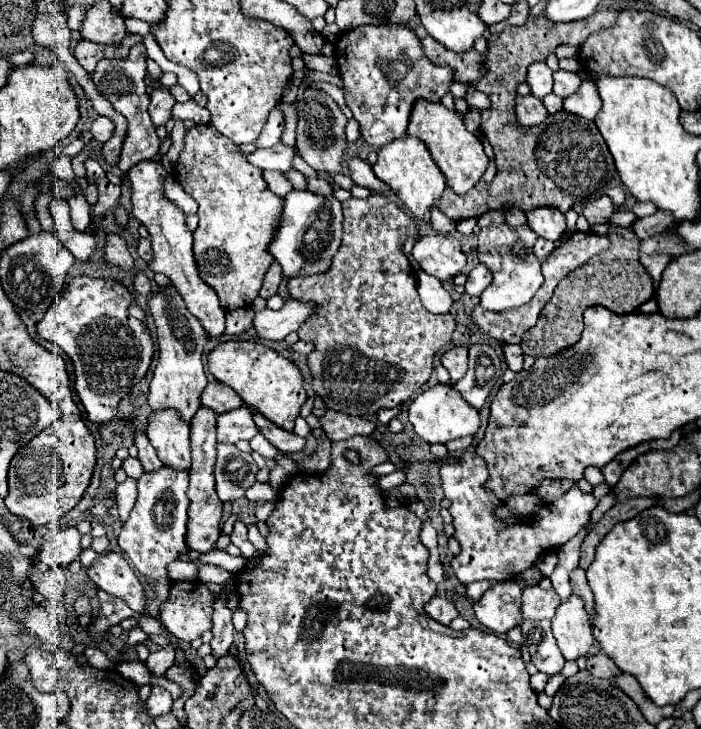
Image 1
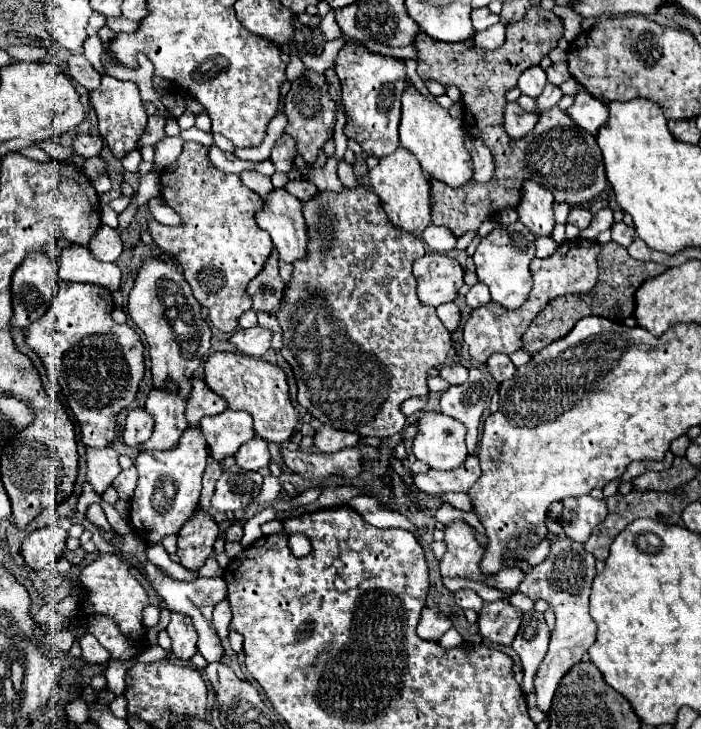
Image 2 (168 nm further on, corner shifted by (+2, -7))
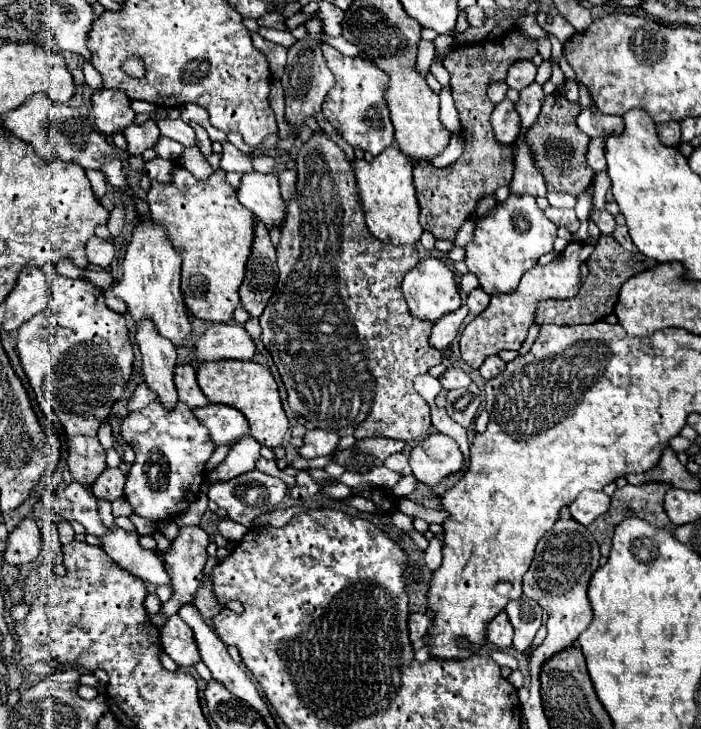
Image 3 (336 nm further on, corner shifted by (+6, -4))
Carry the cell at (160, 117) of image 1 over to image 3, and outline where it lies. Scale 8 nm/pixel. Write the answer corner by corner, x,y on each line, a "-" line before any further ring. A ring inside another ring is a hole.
147,120
145,124
131,124
123,130
125,140
127,140
127,150
131,156
141,156
145,150
153,148
159,140
159,132
157,132
157,124
153,124
153,120

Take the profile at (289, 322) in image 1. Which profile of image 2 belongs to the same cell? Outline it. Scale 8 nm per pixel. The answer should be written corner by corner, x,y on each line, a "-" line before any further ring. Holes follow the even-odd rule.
251,327
251,329
237,329
233,335
231,335
231,343
245,355
249,357
263,357
269,349
271,349
271,337
273,337
273,331
267,329
267,327

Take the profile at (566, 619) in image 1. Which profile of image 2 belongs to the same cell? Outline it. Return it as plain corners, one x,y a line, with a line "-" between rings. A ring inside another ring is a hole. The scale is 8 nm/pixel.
547,517
547,529
555,531
559,539
551,545
551,553
547,555
547,559
541,565
535,565
531,571
527,571
519,589
525,595
533,595
533,599
545,599
553,607
557,617
555,629
551,633
547,657
543,659
541,669
537,669
537,679
535,679
537,707
543,709
545,713
551,707
559,681
573,665
581,661
587,649
595,643
595,635
597,635
595,621
589,615
589,591
591,591
591,581
595,577
595,559
593,555
585,553
583,543
573,543
569,539
553,517

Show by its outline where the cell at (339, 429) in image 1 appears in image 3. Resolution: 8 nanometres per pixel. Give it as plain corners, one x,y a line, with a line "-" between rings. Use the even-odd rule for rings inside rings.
311,430
303,438
303,446
299,448
301,458
317,458
317,456
327,456
333,454
337,448
339,436
327,430

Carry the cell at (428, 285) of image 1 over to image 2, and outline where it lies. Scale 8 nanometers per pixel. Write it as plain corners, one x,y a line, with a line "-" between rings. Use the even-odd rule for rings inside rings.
443,303
443,305
439,305
439,307
437,307
437,315
439,315
439,319
443,321
443,325
445,325
451,333
457,329
461,315
459,315
459,307
457,307
455,303

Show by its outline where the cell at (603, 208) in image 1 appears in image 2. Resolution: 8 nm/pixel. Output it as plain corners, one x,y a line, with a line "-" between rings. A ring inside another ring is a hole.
573,207
569,213
569,223
577,225
579,229
587,229
593,221
593,213
587,207

